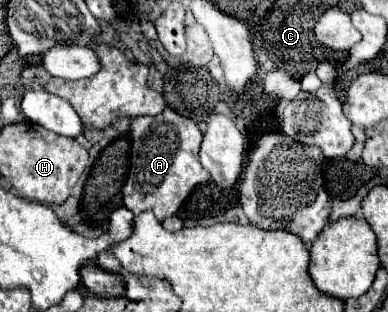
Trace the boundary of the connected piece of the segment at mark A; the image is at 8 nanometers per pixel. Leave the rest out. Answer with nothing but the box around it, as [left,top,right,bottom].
[122,108,210,220]

